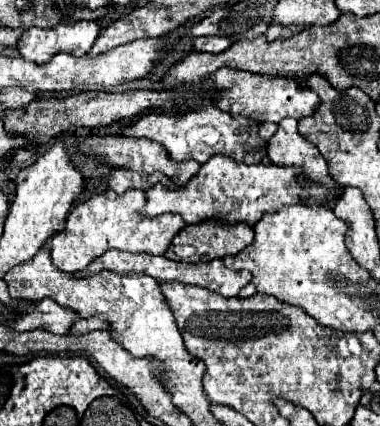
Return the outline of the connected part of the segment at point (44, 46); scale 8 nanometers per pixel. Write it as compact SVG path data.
M77 21L75 25L59 25L57 29L25 29L17 41L17 49L25 61L35 63L45 63L59 51L85 55L93 47L97 33L97 21Z

